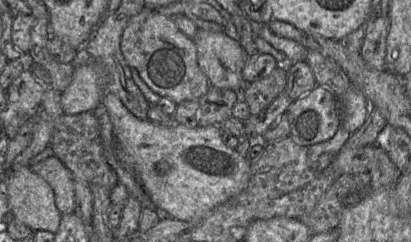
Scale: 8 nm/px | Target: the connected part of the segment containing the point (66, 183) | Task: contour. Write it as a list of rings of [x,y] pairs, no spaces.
[[[52,156],[31,166],[30,169],[51,186],[56,207],[61,215],[73,213],[75,210],[74,177],[65,165],[56,156]]]

